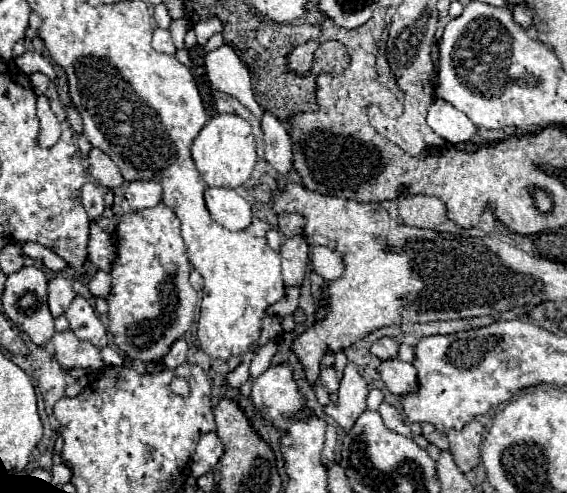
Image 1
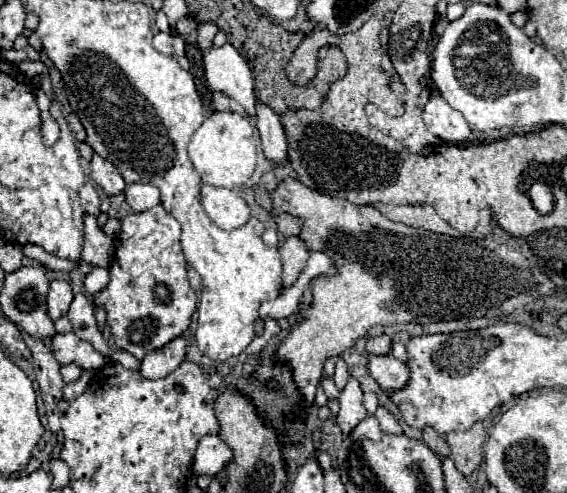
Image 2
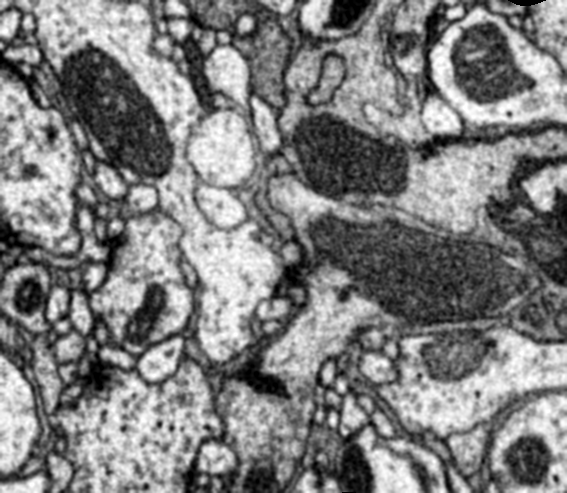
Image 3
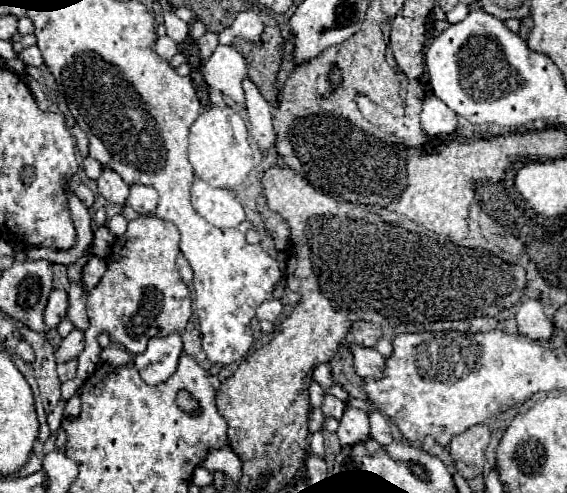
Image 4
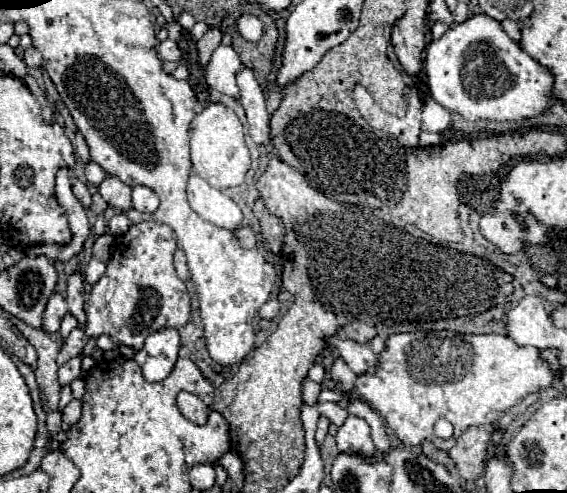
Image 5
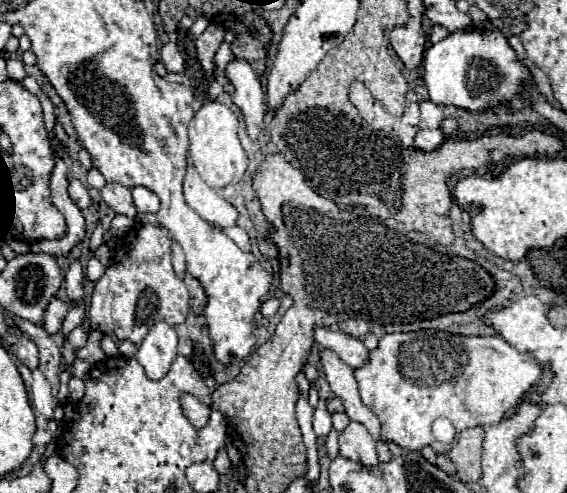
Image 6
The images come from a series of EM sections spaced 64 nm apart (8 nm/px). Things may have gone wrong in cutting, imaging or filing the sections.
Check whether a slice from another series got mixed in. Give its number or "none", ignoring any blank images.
none

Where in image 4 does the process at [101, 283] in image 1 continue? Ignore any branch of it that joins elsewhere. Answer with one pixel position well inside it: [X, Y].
[96, 269]

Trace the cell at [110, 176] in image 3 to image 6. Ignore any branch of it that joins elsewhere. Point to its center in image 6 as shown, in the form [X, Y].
[117, 197]

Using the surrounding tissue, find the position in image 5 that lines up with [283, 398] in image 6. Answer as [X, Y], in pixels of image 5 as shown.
[283, 398]

